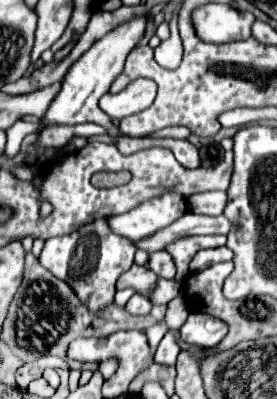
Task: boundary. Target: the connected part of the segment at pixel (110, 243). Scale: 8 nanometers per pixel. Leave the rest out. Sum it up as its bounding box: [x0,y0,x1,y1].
[39,218,137,310]

